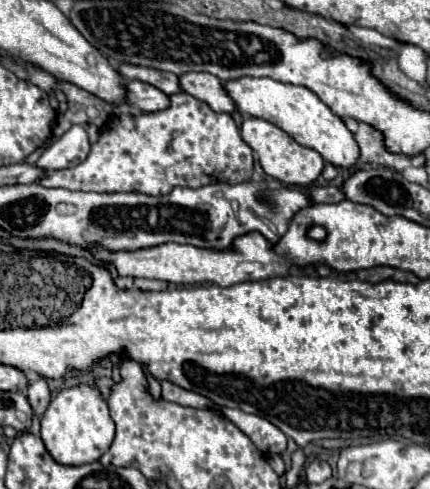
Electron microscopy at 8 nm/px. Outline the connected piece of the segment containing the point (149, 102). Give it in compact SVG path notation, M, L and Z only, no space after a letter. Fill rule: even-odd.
M130 81L126 83L128 87L128 103L146 113L154 113L154 111L164 111L166 107L170 107L170 99L166 93L158 91L156 87L142 83L142 81Z

